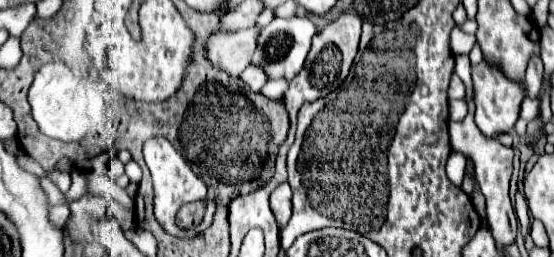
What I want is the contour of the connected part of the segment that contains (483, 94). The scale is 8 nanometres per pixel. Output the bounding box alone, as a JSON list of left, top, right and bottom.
[471,61,525,137]

